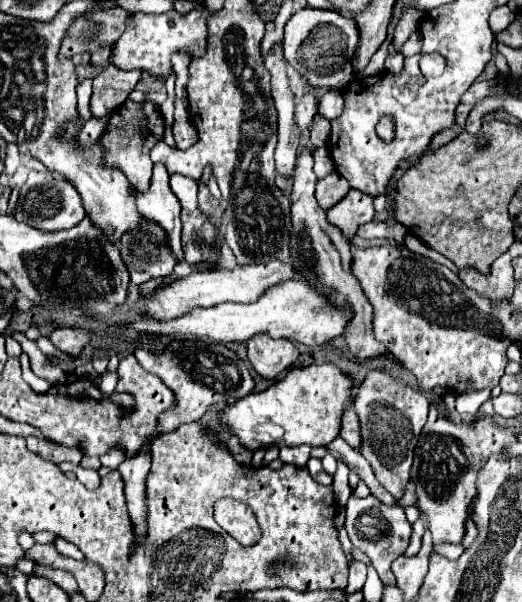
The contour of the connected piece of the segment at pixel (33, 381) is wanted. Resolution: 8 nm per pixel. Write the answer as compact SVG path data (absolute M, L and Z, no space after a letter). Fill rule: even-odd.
M23 352L21 354L21 368L23 368L23 378L25 378L25 382L35 390L35 392L45 392L45 390L49 390L49 382L45 380L45 378L39 378L33 370L31 370L31 362L29 362L29 356Z

